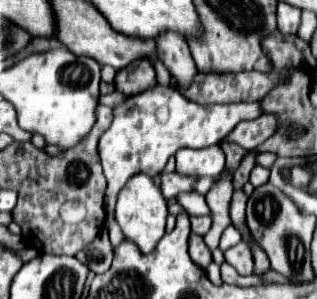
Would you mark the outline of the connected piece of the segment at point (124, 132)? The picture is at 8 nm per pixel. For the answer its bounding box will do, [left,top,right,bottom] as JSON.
[100,85,262,211]

